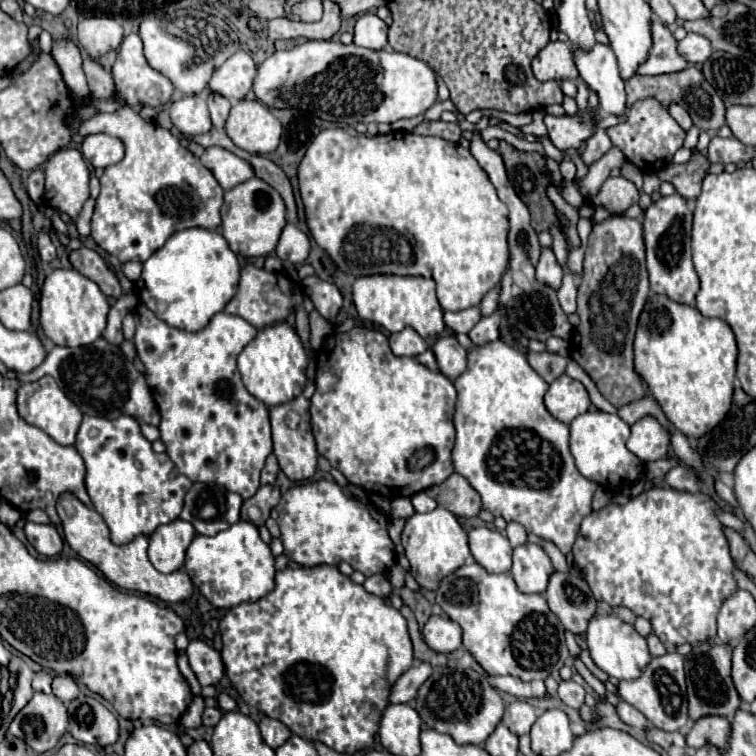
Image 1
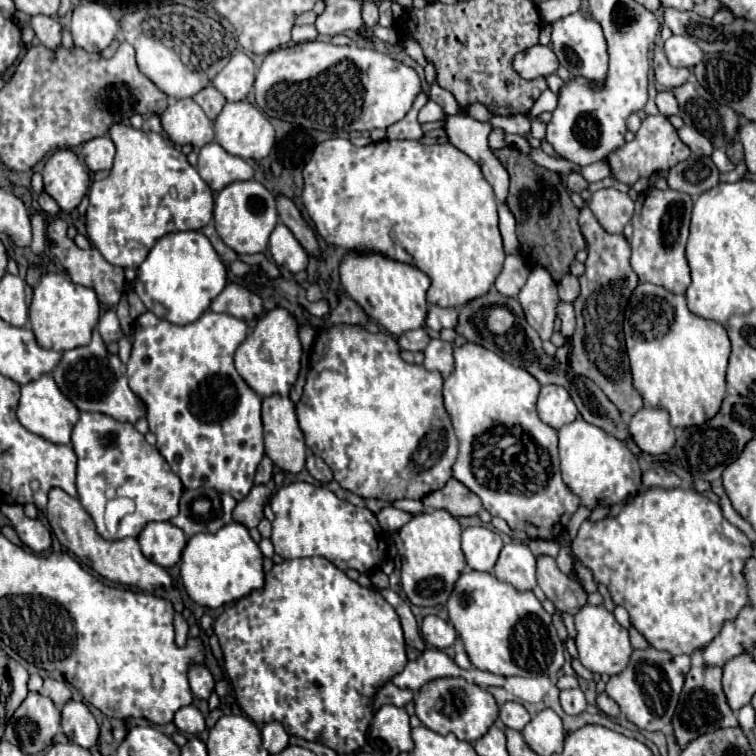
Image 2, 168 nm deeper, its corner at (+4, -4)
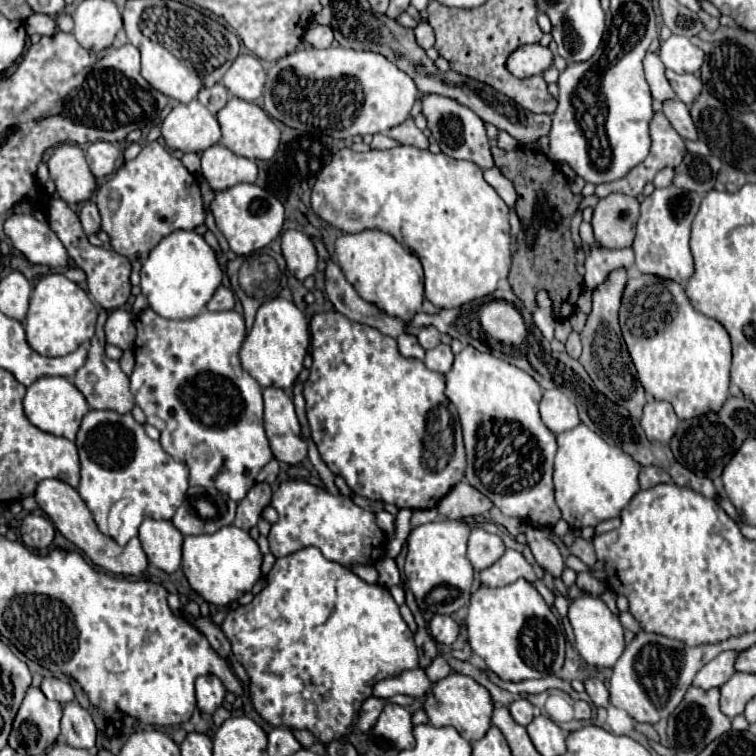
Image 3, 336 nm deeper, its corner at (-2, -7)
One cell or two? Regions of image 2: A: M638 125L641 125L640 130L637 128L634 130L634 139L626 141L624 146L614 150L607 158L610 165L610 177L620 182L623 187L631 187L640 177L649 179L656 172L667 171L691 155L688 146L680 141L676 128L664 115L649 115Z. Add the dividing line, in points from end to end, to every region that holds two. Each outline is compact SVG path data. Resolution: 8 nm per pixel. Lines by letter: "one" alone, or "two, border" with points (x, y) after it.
A: one

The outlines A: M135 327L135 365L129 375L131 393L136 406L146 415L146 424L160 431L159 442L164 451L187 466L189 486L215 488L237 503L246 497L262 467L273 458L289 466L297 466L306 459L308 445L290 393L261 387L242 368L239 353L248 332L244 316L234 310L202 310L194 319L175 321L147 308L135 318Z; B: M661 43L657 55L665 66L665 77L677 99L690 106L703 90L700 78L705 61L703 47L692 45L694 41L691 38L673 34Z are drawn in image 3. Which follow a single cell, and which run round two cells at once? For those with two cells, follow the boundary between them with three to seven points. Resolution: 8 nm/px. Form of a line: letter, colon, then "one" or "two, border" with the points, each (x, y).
A: two, border (263, 388), (262, 422), (265, 437), (273, 457)
B: two, border (665, 68), (679, 73), (690, 72), (699, 75)

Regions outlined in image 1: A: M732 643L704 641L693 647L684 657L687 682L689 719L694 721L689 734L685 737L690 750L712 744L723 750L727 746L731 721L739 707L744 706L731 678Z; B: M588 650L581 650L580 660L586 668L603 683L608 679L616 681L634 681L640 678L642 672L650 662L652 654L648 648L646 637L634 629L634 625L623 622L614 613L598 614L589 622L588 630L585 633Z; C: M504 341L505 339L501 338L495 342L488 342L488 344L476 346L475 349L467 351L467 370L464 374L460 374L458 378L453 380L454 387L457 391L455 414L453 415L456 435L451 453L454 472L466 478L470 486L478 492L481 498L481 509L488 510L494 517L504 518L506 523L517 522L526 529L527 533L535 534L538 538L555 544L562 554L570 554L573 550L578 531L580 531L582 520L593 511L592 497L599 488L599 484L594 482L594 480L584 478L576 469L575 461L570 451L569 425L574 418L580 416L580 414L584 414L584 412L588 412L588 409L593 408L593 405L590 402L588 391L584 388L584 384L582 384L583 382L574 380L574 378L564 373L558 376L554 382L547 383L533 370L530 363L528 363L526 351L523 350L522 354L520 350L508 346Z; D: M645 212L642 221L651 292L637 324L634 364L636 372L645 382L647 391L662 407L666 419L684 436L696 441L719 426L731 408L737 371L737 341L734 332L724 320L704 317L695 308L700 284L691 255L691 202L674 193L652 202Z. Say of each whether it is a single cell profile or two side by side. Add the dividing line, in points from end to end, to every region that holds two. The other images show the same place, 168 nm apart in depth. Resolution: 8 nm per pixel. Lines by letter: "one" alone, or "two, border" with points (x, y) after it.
A: two, border (729, 720), (724, 716), (708, 714), (694, 721)
B: two, border (588, 649), (591, 659), (609, 678)
C: two, border (549, 383), (543, 395), (543, 404), (555, 417), (568, 425)
D: two, border (651, 292), (661, 293), (673, 301), (686, 303), (694, 307)

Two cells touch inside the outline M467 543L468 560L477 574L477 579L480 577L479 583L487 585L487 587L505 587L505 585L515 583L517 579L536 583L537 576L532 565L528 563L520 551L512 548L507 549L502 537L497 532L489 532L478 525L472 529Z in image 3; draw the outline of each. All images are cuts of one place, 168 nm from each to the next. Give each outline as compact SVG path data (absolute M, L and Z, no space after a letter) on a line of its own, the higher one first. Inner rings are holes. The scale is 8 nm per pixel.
M480 525L471 531L467 541L467 556L476 574L494 565L503 553L506 552L506 545L497 532L489 532Z
M506 548L502 557L487 569L477 574L479 583L487 587L505 587L515 583L517 579L525 579L529 583L536 583L537 576L532 565L524 555L516 549Z

